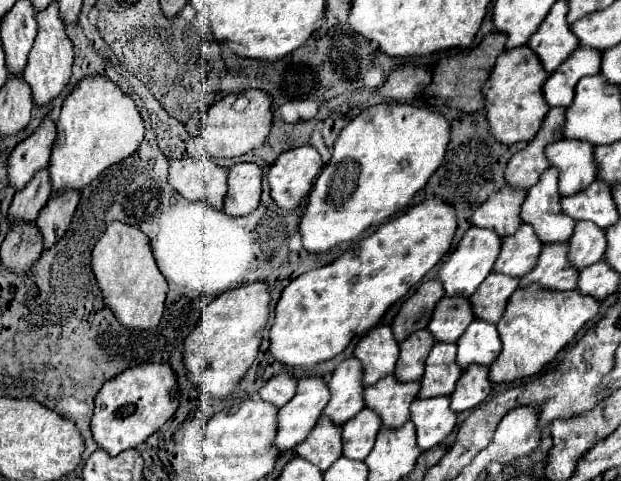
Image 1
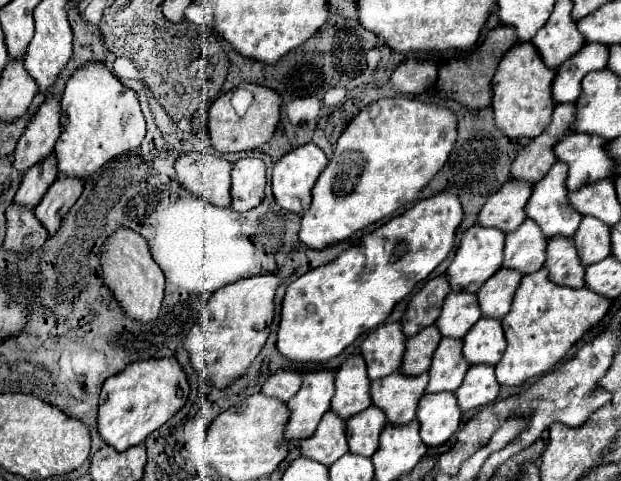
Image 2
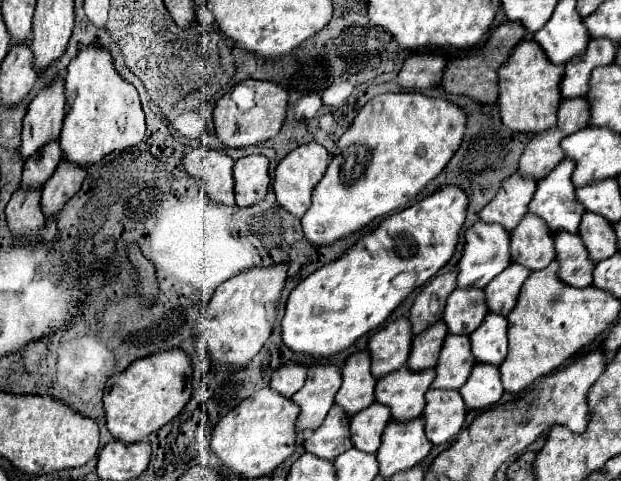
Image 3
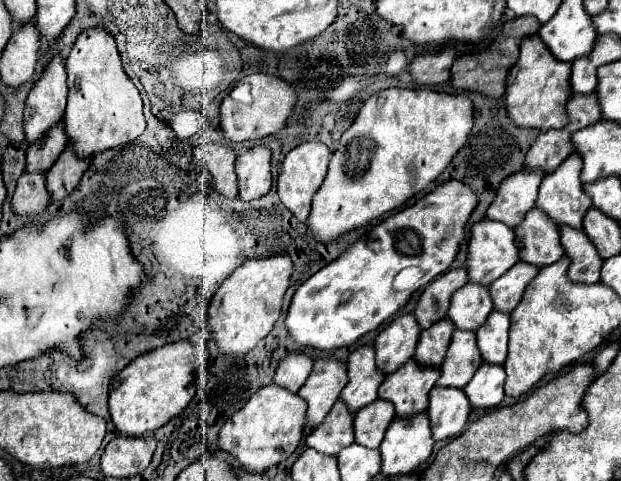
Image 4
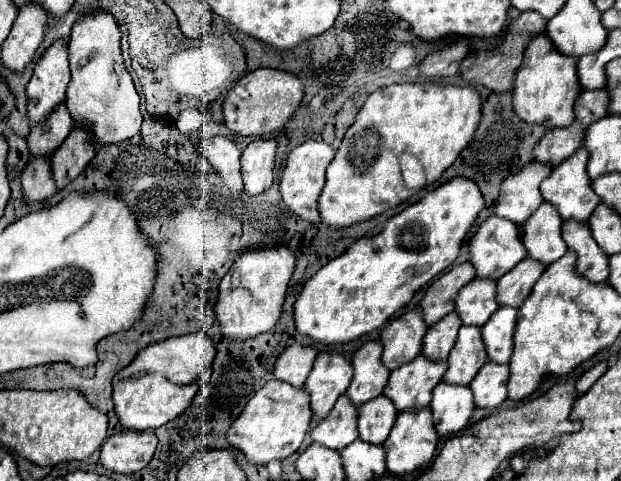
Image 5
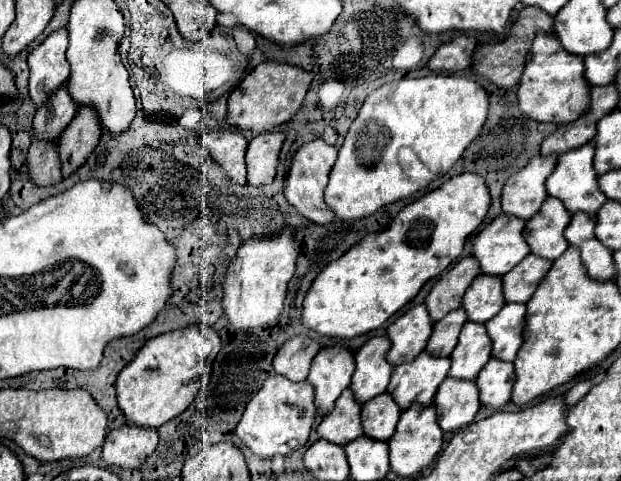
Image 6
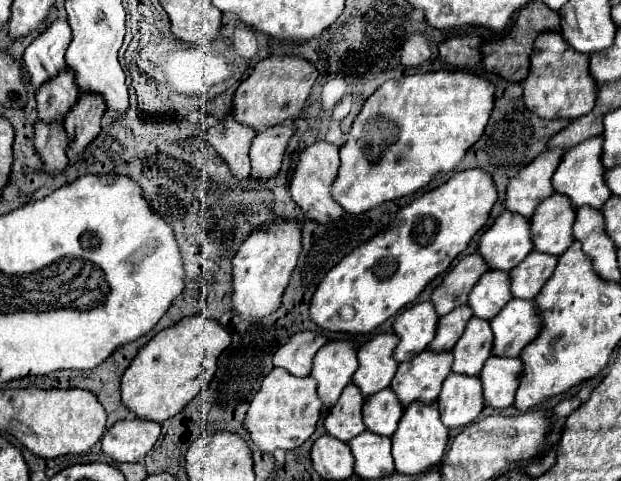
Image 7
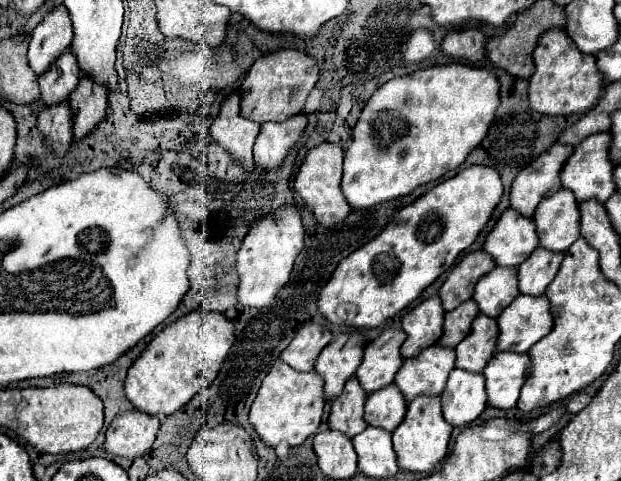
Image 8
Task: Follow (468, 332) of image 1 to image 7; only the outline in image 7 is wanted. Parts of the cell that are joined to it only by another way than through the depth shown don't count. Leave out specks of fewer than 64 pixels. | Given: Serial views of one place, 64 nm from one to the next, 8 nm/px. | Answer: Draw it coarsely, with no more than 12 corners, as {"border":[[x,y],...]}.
{"border":[[510,300],[490,320],[494,354],[516,358],[540,318],[532,300]]}

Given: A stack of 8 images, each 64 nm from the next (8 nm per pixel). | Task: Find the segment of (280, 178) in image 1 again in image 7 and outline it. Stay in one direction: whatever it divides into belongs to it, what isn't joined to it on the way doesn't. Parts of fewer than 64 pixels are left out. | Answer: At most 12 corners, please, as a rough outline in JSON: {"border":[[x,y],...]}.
{"border":[[324,140],[300,152],[288,184],[312,220],[344,214],[330,196],[338,146]]}

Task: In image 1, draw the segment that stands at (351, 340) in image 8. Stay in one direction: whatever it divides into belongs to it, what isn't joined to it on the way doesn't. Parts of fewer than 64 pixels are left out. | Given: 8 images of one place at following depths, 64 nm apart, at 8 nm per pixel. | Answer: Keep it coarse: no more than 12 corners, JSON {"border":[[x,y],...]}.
{"border":[[322,378],[298,382],[278,410],[274,444],[288,452],[306,440],[328,396]]}

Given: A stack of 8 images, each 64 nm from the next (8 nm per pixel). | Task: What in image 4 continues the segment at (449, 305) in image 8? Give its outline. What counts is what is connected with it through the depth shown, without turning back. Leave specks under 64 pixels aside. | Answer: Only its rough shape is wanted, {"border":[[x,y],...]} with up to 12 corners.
{"border":[[466,268],[426,286],[414,310],[422,330],[446,316],[450,296],[466,284]]}

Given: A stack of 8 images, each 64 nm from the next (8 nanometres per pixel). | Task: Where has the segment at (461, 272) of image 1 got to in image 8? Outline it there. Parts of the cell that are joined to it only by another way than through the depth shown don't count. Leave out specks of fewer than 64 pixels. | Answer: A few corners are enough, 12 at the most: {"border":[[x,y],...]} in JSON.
{"border":[[508,208],[484,240],[496,266],[538,246],[536,226]]}

